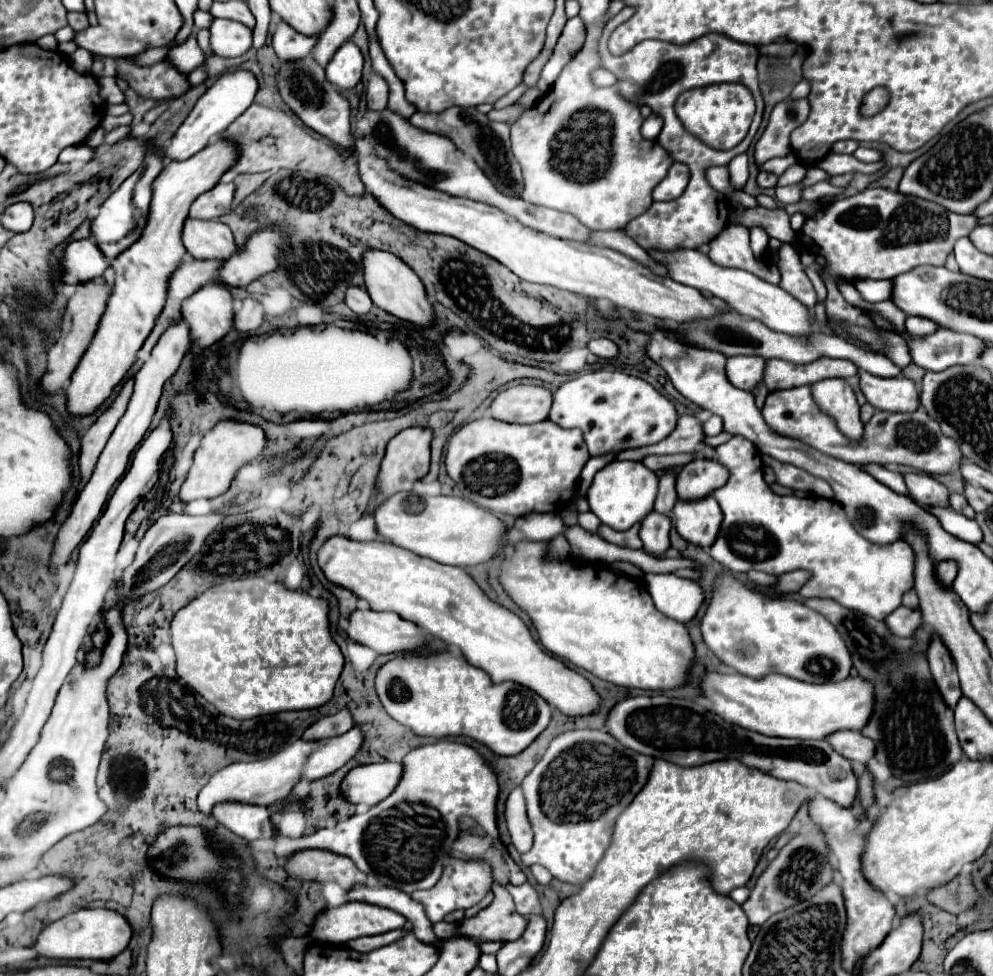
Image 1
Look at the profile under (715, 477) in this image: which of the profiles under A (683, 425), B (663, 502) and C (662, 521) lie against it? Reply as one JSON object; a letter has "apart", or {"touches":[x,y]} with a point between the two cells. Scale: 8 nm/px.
{"A":{"touches":[704,457]},"B":{"touches":[675,484]},"C":"apart"}

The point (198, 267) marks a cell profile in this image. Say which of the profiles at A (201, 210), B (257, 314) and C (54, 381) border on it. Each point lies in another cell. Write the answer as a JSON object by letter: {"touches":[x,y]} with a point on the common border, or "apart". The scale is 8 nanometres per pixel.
{"A":"apart","B":"apart","C":"apart"}

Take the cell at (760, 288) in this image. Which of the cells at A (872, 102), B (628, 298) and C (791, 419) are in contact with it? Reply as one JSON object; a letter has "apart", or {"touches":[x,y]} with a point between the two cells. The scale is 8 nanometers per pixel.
{"A":"apart","B":{"touches":[683,284]},"C":"apart"}

